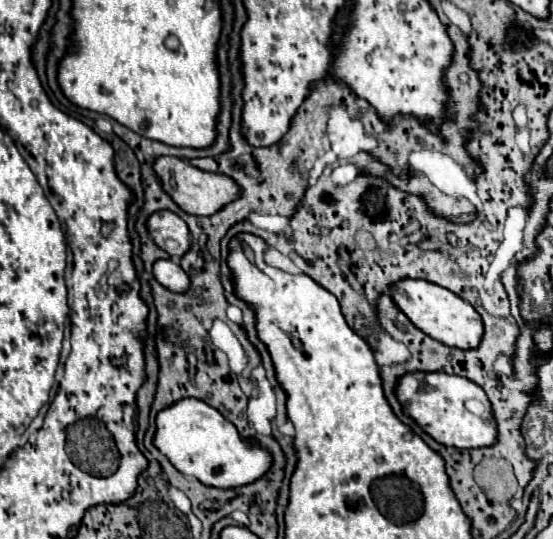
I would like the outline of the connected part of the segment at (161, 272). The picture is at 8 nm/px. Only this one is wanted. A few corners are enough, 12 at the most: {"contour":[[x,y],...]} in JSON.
{"contour":[[157,260],[153,274],[171,292],[187,292],[191,280],[173,260]]}

